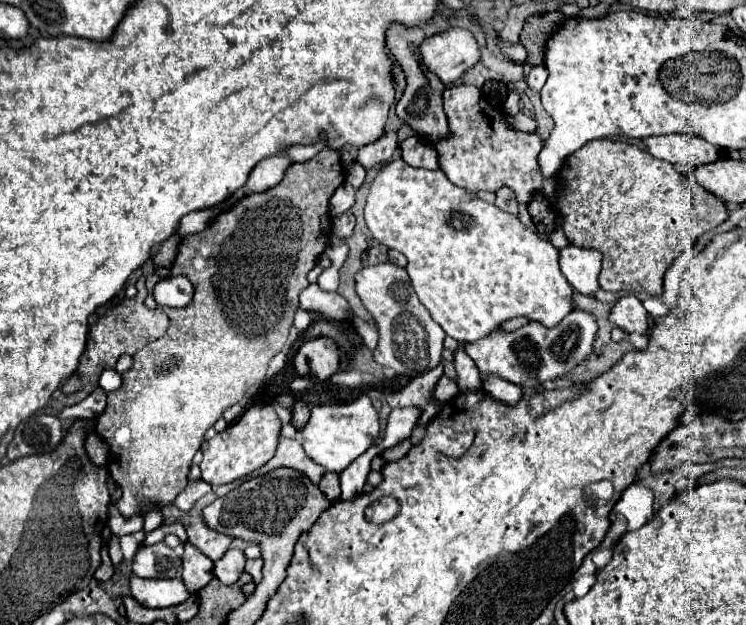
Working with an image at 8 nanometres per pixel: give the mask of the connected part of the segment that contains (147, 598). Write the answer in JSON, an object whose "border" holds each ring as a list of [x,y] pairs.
{"border":[[[137,575],[131,577],[131,593],[133,597],[151,609],[173,607],[189,599],[189,591],[181,579],[141,579]]]}

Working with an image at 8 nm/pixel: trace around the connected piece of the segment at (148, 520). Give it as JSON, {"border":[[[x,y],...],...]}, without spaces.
{"border":[[[159,509],[149,511],[149,513],[145,515],[145,533],[157,529],[157,527],[161,525],[161,521],[163,521],[163,517],[161,517],[161,511],[159,511]]]}

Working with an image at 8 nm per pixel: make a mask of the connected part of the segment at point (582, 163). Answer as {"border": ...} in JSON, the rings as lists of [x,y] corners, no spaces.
{"border":[[[593,139],[565,159],[561,187],[557,191],[555,207],[563,217],[563,231],[577,247],[597,249],[603,253],[601,289],[619,293],[647,293],[661,295],[663,275],[679,253],[693,249],[697,239],[721,225],[727,219],[723,199],[705,191],[695,183],[693,175],[681,173],[675,165],[651,157],[645,149],[611,139]]]}

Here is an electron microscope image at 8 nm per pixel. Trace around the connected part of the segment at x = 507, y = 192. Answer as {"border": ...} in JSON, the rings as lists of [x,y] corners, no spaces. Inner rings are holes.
{"border":[[[505,185],[501,189],[495,191],[495,205],[503,211],[511,211],[513,215],[517,213],[517,199],[515,199],[515,193]]]}

